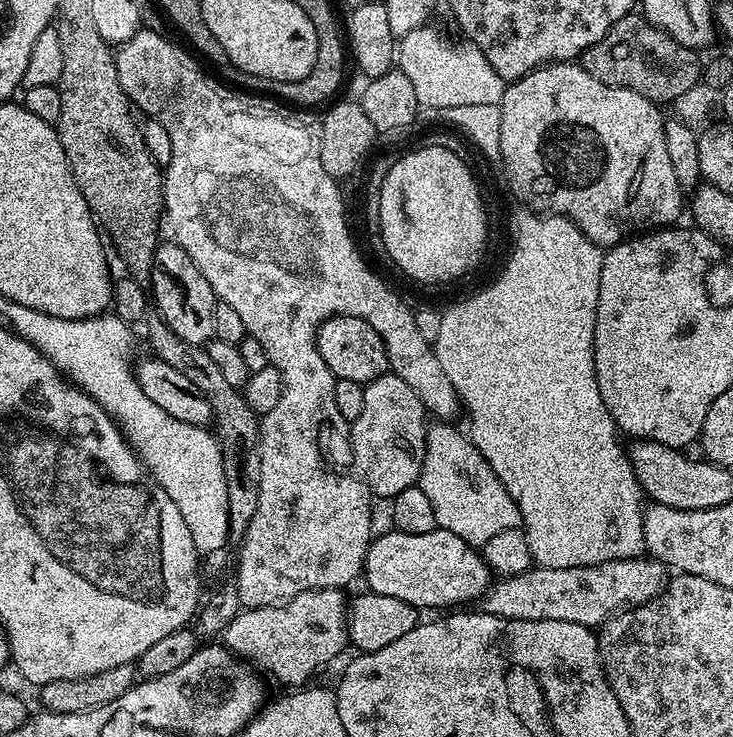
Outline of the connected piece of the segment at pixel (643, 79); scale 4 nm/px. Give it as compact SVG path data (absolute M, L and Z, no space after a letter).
M629 14L618 22L614 22L614 26L601 40L584 51L582 67L594 78L598 78L598 82L602 82L606 86L634 90L646 98L655 100L657 105L664 106L667 100L675 102L680 95L701 83L702 60L696 56L699 56L697 49L682 46L682 42L674 39L669 32L655 28L650 21L639 15Z

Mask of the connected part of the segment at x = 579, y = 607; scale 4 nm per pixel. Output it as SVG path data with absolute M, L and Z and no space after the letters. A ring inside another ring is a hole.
M651 558L615 560L573 568L533 566L517 576L506 576L489 583L478 601L478 608L481 612L507 620L557 620L595 629L613 614L653 600L665 587L664 572L665 565Z

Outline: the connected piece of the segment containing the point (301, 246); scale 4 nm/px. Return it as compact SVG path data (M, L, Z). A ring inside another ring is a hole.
M141 30L134 34L134 38L119 45L115 49L114 55L118 82L121 83L121 88L129 101L137 109L140 107L145 112L145 117L160 121L167 133L170 134L170 141L173 142L173 158L162 172L162 212L166 218L168 215L168 224L172 227L173 234L176 235L173 236L175 243L180 244L182 250L186 250L186 254L190 254L194 266L198 266L198 270L202 270L202 278L206 278L206 282L210 282L217 301L231 306L242 317L248 335L258 338L258 342L262 342L262 350L266 350L269 365L276 368L278 374L282 374L282 382L284 383L282 398L278 402L278 406L263 413L260 420L260 435L254 457L256 481L258 482L258 508L254 510L254 518L250 518L250 526L246 530L244 539L239 541L240 565L237 566L236 577L234 577L241 605L244 608L265 608L271 604L283 604L284 601L294 598L306 590L314 590L315 588L347 589L347 584L355 576L359 577L363 573L368 546L374 539L370 530L373 497L370 495L368 485L360 479L359 475L350 471L354 464L350 421L342 418L342 414L338 414L338 406L334 406L334 386L337 379L333 376L330 366L326 366L326 362L322 362L322 354L318 354L316 349L316 335L322 325L331 316L353 316L376 325L376 329L384 337L391 375L402 378L402 382L406 382L406 386L410 386L410 390L414 390L414 394L418 394L418 398L424 404L425 413L432 415L433 412L437 421L452 422L455 421L456 415L461 415L462 405L459 394L454 390L454 382L450 382L450 378L446 378L446 370L442 370L442 362L438 362L435 347L429 340L422 338L422 333L418 330L415 311L411 307L408 309L400 301L399 294L391 292L368 269L367 262L360 257L360 252L356 249L355 242L352 241L352 232L348 229L348 220L344 217L344 200L340 197L341 185L330 174L326 174L326 166L322 166L317 133L313 129L311 132L306 125L299 124L296 120L287 120L286 117L279 116L276 112L267 112L264 108L256 108L251 112L250 109L244 108L243 98L235 96L231 92L233 89L227 83L224 83L225 85L219 84L214 77L207 76L200 69L201 61L191 51L188 52L183 52L178 45L171 44L160 32Z

